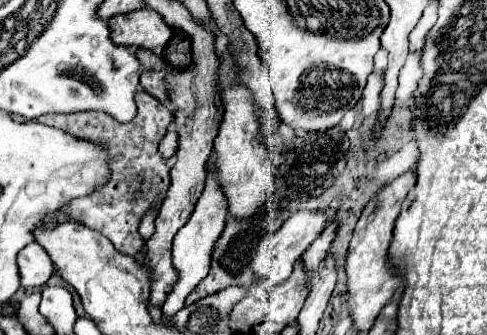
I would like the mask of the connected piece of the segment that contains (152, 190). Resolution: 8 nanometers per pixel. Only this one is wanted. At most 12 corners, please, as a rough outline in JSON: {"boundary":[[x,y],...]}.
{"boundary":[[146,91],[126,125],[100,111],[38,123],[106,143],[110,183],[66,211],[124,255],[170,183],[174,115]]}

